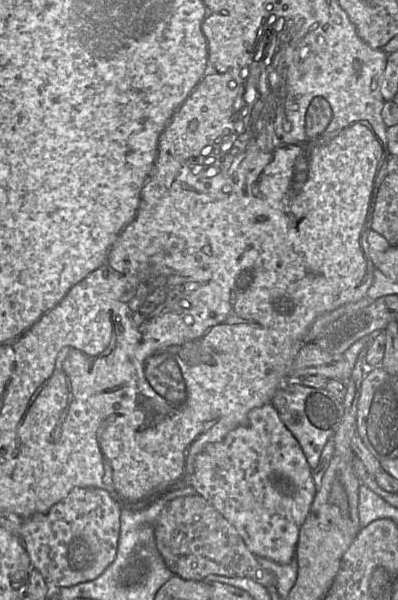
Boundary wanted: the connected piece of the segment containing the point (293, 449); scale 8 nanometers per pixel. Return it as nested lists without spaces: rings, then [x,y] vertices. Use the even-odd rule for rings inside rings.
[[[271,403],[253,408],[249,411],[247,420],[244,424],[230,431],[221,441],[210,443],[205,446],[203,451],[195,458],[194,469],[189,480],[189,486],[194,488],[199,496],[207,500],[236,529],[252,554],[264,557],[278,564],[288,564],[294,559],[299,531],[310,511],[316,488],[312,478],[312,468],[308,465],[298,441],[285,427],[278,412]]]

